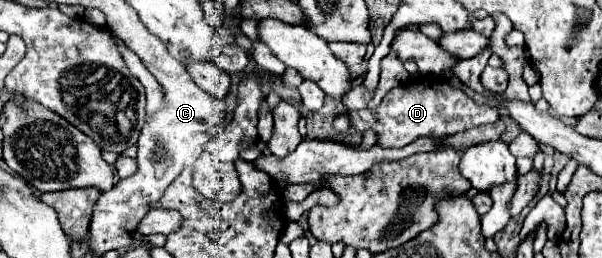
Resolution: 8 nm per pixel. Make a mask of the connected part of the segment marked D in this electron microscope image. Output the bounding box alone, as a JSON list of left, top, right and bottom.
[350,85,498,147]

